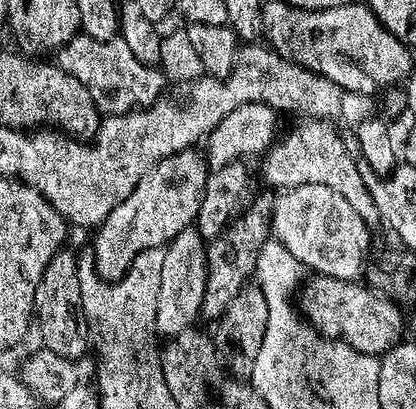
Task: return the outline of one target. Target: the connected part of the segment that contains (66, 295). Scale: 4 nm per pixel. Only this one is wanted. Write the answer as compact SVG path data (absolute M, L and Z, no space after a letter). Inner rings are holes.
M63 249L55 254L53 259L47 264L42 273L42 282L37 285L34 291L34 316L37 333L47 333L40 344L42 348L53 351L54 354L61 355L63 358L75 360L84 356L85 341L81 333L82 322L78 322L67 309L82 309L83 296L80 289L79 266L76 256ZM55 309L55 313L51 313Z

